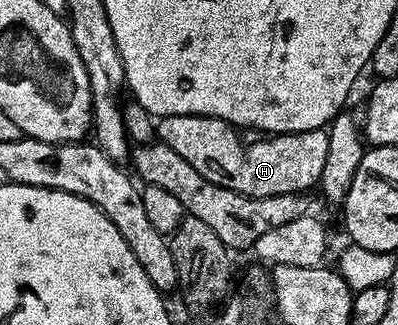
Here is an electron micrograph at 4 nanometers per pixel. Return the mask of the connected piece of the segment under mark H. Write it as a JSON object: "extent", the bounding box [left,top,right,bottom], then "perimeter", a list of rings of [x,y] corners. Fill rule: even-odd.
{"extent":[156,114,327,198],"perimeter":[[[166,114],[156,122],[156,138],[174,148],[206,180],[222,188],[261,198],[286,192],[303,194],[319,183],[322,164],[326,164],[327,129],[268,136],[265,142],[252,142],[249,146],[244,146],[235,133],[239,134],[226,120],[205,114]]]}

